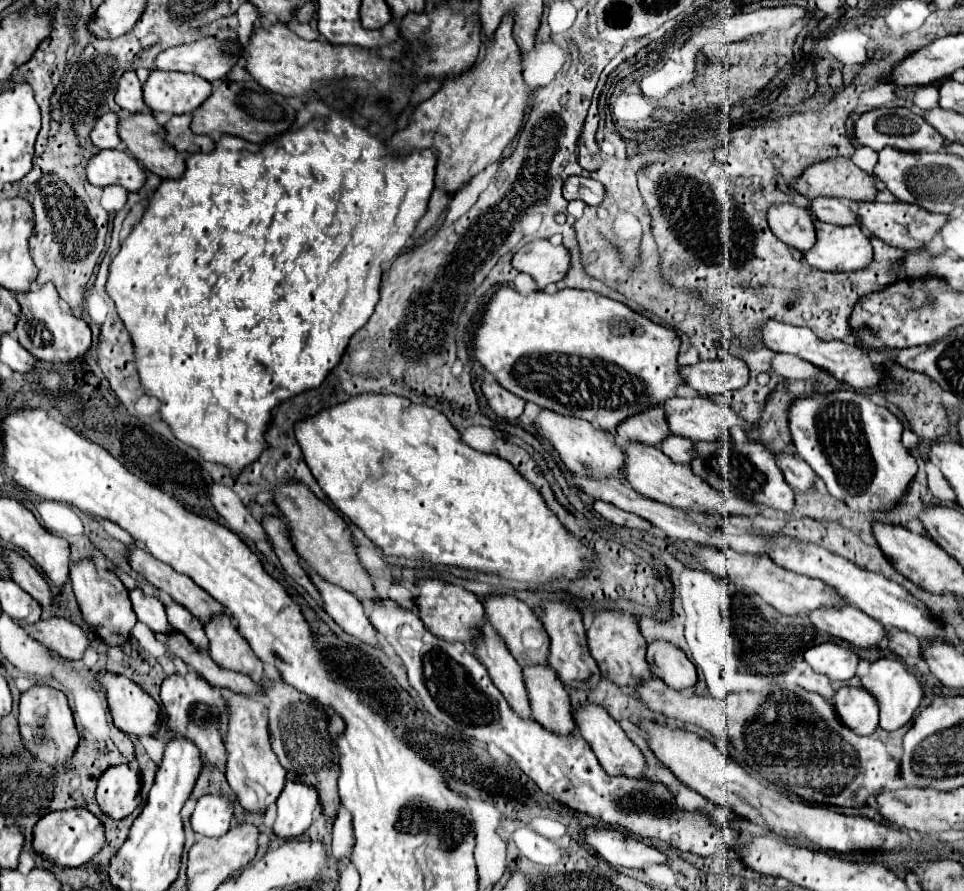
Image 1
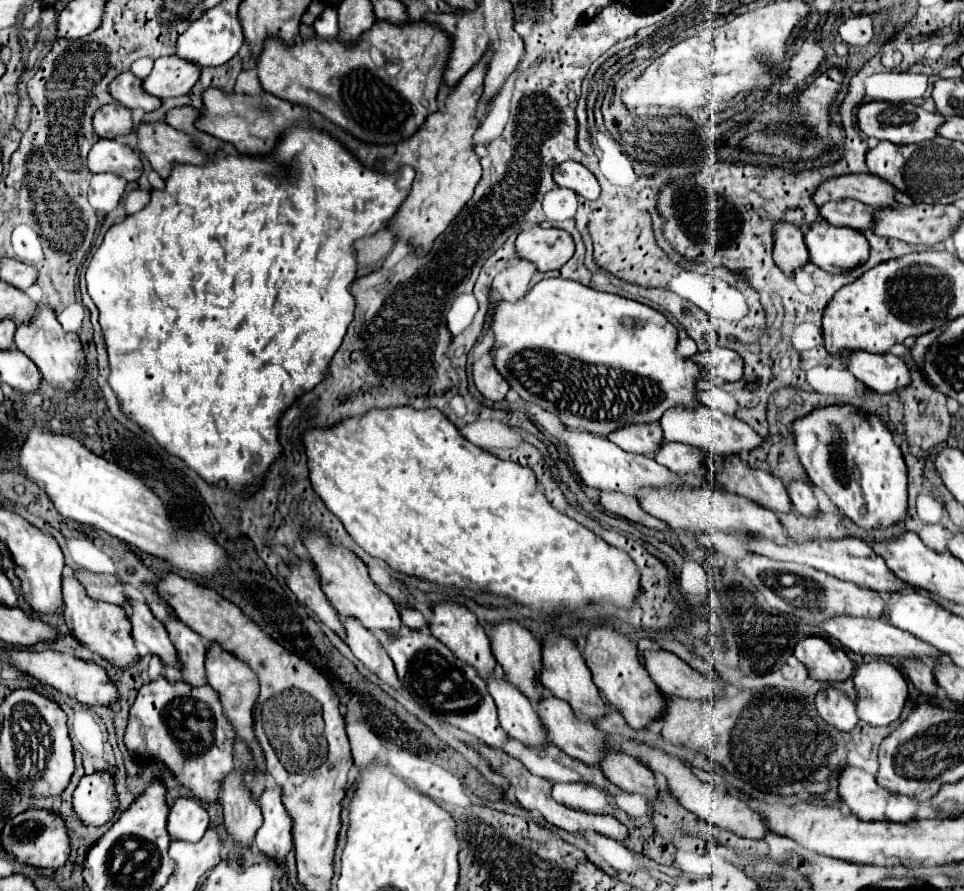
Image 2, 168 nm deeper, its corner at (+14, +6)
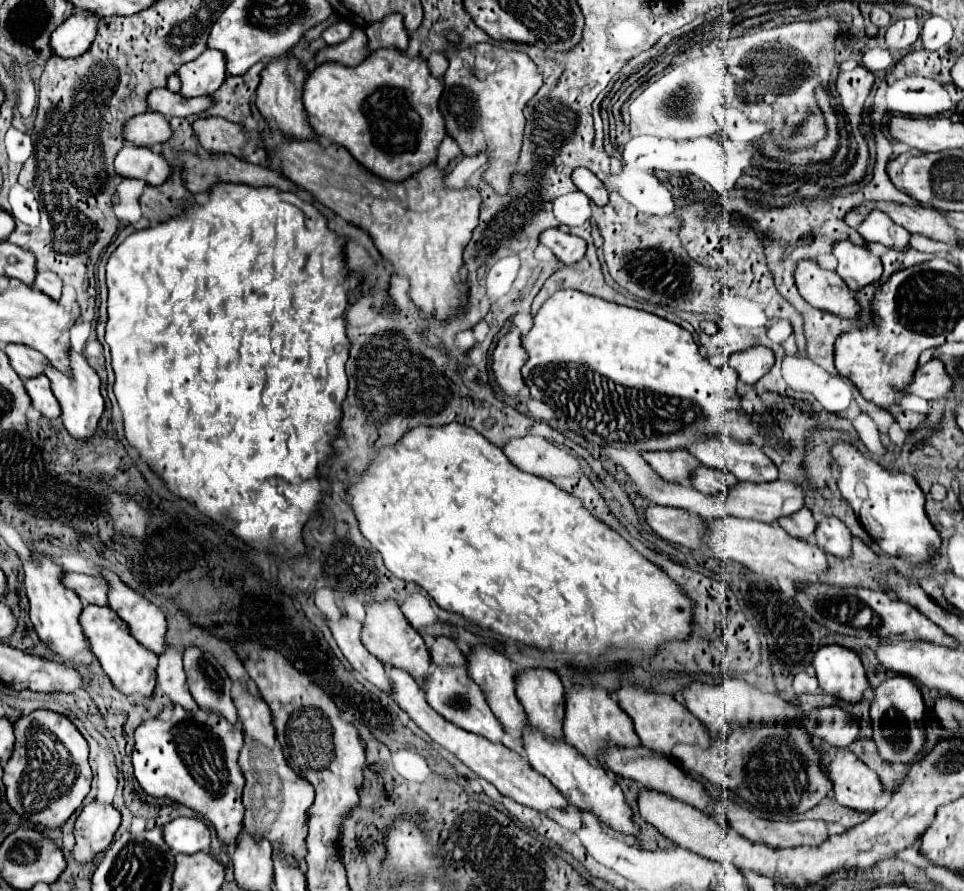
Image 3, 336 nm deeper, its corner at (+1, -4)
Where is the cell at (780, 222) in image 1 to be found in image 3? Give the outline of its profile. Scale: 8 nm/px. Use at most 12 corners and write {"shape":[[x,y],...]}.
{"shape":[[801,261],[795,283],[817,309],[857,319],[861,307],[837,273]]}

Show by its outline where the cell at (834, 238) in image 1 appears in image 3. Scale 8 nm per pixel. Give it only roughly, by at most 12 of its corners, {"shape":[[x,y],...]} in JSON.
{"shape":[[851,241],[833,245],[837,275],[851,291],[881,279],[881,259]]}

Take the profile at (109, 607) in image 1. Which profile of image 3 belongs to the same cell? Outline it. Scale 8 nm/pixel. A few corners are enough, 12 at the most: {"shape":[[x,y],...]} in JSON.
{"shape":[[87,605],[81,627],[123,695],[151,699],[159,657],[109,607]]}

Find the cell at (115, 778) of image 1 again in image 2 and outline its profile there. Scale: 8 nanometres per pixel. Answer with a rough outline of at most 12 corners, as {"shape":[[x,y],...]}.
{"shape":[[84,775],[74,811],[86,825],[108,823],[118,809],[114,775]]}

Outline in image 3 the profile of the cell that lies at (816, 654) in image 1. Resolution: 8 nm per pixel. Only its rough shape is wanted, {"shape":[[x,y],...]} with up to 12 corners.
{"shape":[[839,645],[813,659],[825,695],[859,703],[869,687],[859,655]]}

